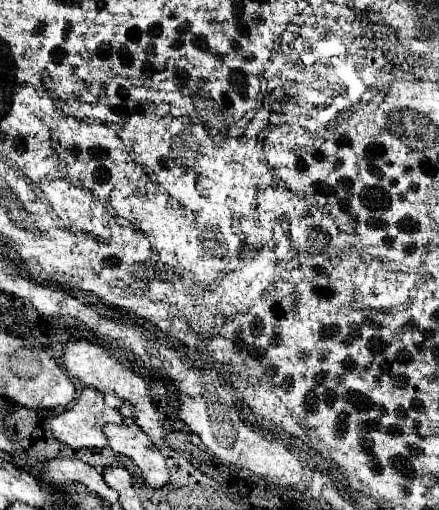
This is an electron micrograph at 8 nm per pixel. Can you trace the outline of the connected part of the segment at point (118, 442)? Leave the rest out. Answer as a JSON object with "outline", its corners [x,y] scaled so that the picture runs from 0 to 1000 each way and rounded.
{"outline":[[[287,820],[278,835],[246,831],[241,855],[251,863],[251,878],[264,890],[301,898],[337,953],[369,957],[392,945],[374,894],[351,875],[351,867],[323,847],[323,839],[305,827],[305,820]]]}

